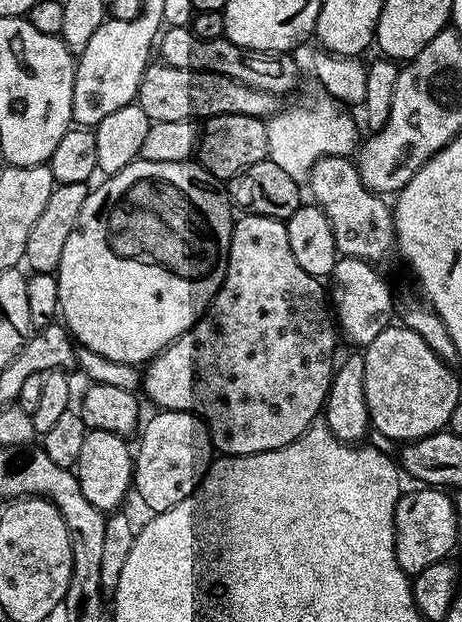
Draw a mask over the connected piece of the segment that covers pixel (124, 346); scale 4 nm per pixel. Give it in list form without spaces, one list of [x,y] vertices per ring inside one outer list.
[[[136,159],[125,165],[125,169],[108,174],[100,187],[92,186],[87,192],[85,206],[81,208],[81,217],[77,217],[77,225],[73,233],[69,233],[69,241],[65,241],[65,250],[61,253],[61,261],[57,278],[59,281],[59,313],[62,322],[79,347],[87,347],[93,353],[101,353],[101,357],[109,357],[109,361],[118,363],[146,364],[163,352],[174,339],[179,339],[191,327],[203,312],[210,307],[219,292],[227,268],[227,250],[231,244],[231,228],[233,226],[232,204],[223,196],[220,180],[211,175],[198,162],[188,161],[145,161]]]

